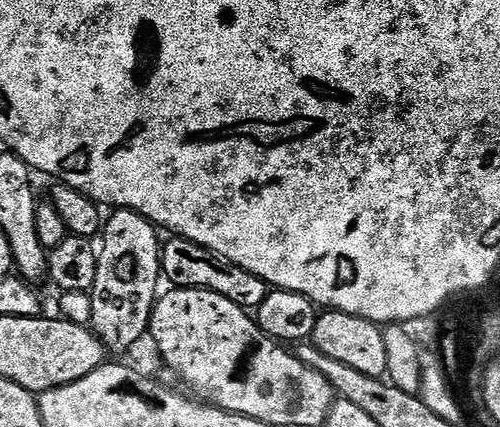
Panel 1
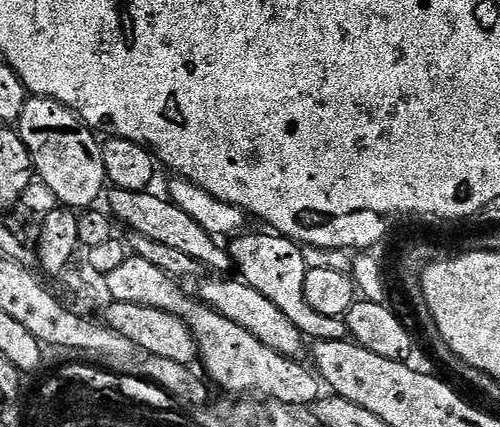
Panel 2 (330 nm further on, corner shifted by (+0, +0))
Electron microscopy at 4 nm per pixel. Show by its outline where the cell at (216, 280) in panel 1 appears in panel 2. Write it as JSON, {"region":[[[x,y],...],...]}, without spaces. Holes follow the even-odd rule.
{"region":[[[279,234],[248,235],[237,235],[227,245],[239,279],[243,280],[245,284],[254,286],[254,290],[258,290],[258,294],[266,294],[266,298],[270,298],[270,302],[274,302],[274,306],[278,306],[278,310],[282,310],[282,314],[286,314],[286,318],[290,318],[290,322],[294,322],[294,326],[298,326],[298,330],[309,341],[338,342],[349,339],[348,327],[343,318],[318,314],[318,310],[314,310],[314,306],[310,306],[310,302],[306,302],[306,274],[310,261],[304,257],[305,249],[296,241],[288,240]]]}

